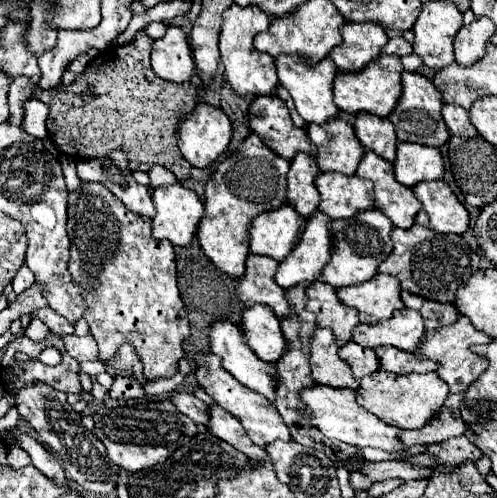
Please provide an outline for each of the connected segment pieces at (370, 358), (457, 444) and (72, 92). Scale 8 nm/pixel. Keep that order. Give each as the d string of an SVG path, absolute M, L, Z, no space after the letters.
M347 342L343 348L339 348L339 356L351 366L355 380L363 380L365 376L379 370L379 360L375 356L375 350L361 348L355 342Z
M465 436L449 438L439 444L431 444L427 446L427 452L437 456L443 462L443 466L453 466L453 464L467 462L467 460L477 462L477 458L481 456L481 450L475 444L471 444Z
M139 30L129 44L113 44L93 58L71 86L37 90L35 98L49 106L47 136L73 162L121 150L127 154L131 170L149 172L159 164L185 182L191 178L191 164L179 152L177 132L185 116L193 112L197 92L191 82L173 84L157 78L149 58L151 44L153 38Z

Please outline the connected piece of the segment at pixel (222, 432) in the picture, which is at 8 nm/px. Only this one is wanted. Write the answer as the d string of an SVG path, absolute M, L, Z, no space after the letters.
M217 404L209 406L209 410L211 410L209 432L213 436L229 442L233 448L237 448L239 452L247 454L249 458L257 458L257 460L265 460L267 458L267 452L249 440L243 424L235 416L231 416L227 410L223 410Z

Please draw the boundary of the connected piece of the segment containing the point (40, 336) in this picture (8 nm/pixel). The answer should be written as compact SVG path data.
M31 320L29 328L25 328L25 334L27 334L31 340L35 340L35 342L45 340L45 338L47 338L47 332L49 332L49 328L45 328L45 324L41 324L41 320Z

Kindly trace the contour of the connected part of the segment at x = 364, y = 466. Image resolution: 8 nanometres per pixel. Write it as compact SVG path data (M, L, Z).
M363 460L357 470L363 470L375 482L387 480L387 478L401 478L401 480L429 478L431 472L433 472L431 468L413 468L411 464L405 464L405 462L399 462L399 460L385 460L385 462L367 462L367 460Z

